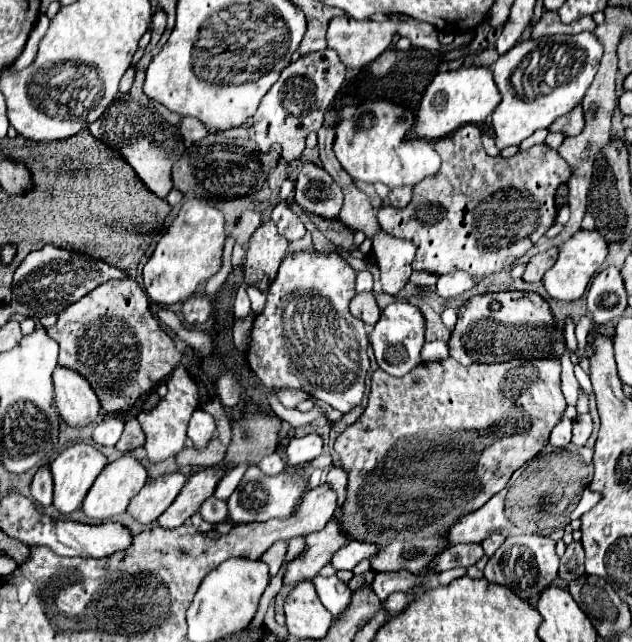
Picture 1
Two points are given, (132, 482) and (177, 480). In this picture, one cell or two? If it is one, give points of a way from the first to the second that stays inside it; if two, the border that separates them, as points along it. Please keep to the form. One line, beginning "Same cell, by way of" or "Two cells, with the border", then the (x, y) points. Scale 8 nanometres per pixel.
Two cells, with the border (127, 511), (130, 501), (134, 497), (137, 497), (139, 495), (141, 488), (143, 488), (143, 486), (147, 483), (147, 480), (150, 477)

